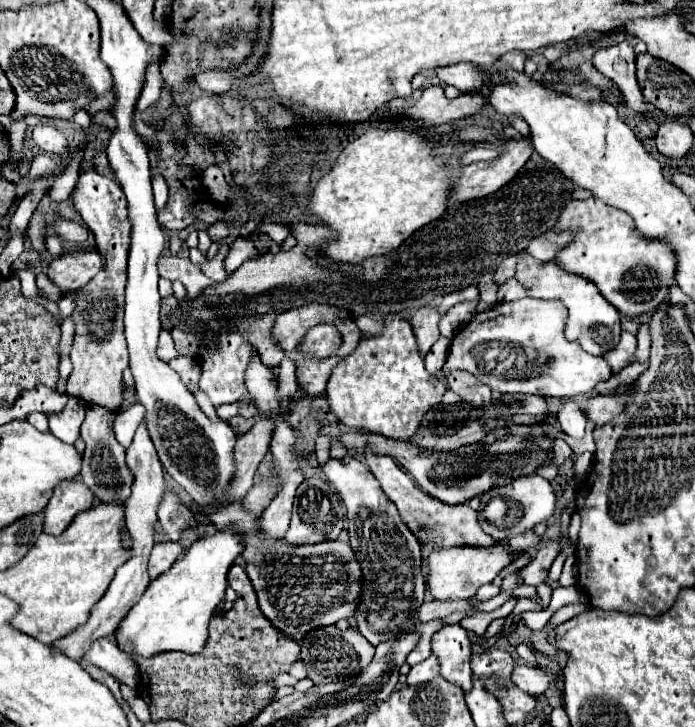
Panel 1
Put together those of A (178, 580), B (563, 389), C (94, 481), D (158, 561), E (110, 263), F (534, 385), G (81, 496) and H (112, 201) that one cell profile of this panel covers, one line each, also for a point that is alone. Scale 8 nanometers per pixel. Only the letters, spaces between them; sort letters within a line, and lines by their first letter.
A
B F
C
D
E H
G

